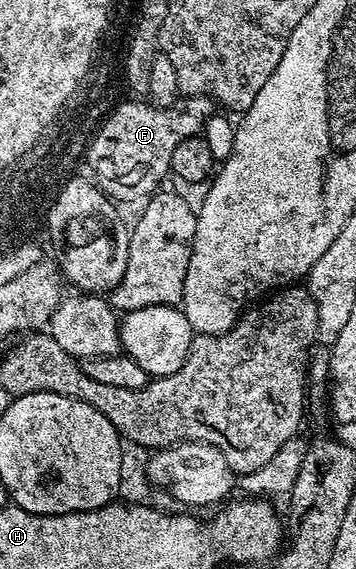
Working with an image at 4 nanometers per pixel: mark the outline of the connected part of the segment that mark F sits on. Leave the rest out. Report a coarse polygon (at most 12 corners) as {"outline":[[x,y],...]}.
{"outline":[[208,96],[120,101],[85,153],[115,202],[146,201],[173,151],[217,112]]}

